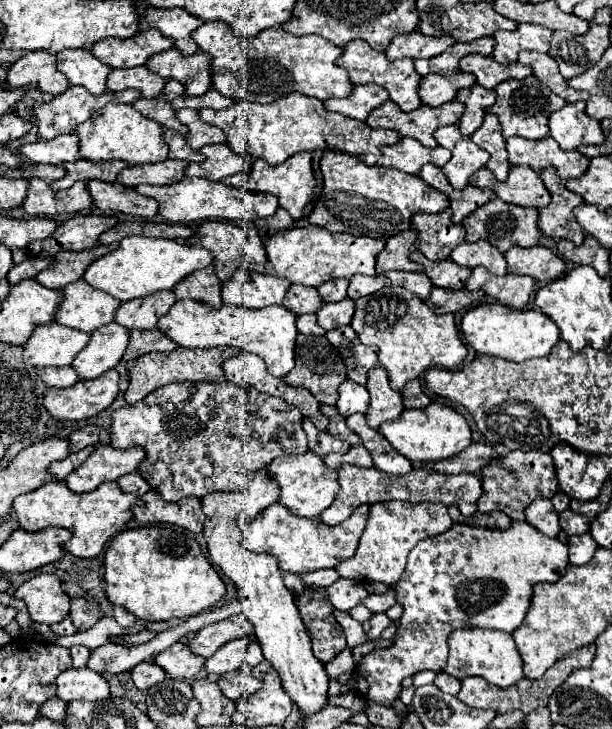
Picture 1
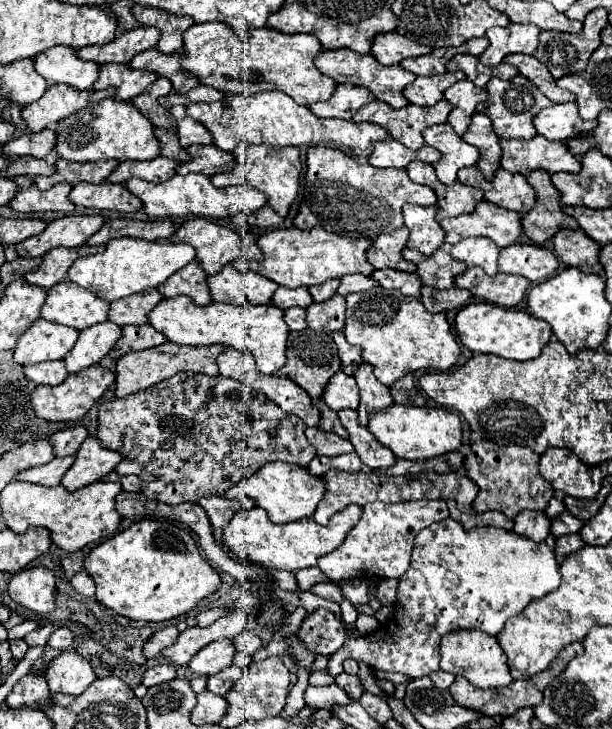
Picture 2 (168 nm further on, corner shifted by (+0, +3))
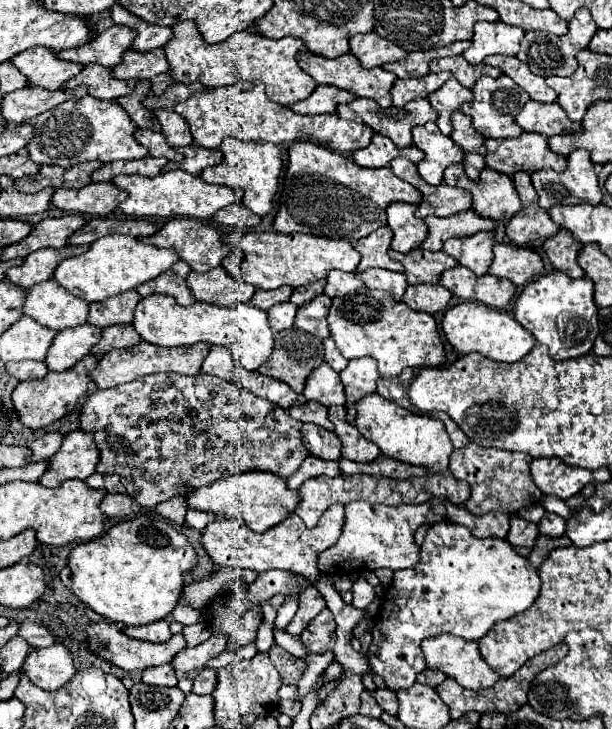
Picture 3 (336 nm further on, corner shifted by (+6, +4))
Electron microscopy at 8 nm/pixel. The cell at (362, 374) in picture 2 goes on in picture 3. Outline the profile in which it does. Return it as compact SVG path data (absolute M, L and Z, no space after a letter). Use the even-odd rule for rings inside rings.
M357 358L351 360L341 372L341 382L345 386L345 396L347 396L347 418L355 420L355 404L365 396L375 390L375 382L379 378L377 372L377 360L373 358Z

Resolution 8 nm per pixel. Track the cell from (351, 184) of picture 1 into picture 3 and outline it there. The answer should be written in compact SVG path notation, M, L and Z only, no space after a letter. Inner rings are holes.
M295 142L289 148L289 166L283 176L279 210L273 228L281 234L303 232L355 242L385 226L385 210L391 202L419 204L421 194L397 178L391 168L361 168L351 158L313 142Z

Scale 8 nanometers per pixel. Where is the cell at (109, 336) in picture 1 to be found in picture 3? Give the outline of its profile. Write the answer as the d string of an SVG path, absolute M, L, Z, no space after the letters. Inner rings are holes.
M81 324L69 330L61 330L55 334L45 364L51 372L61 372L79 362L83 356L87 356L101 338L101 328L91 324Z

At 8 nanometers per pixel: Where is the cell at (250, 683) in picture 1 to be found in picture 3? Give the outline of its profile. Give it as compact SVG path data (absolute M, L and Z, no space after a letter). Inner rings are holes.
M203 668L195 678L193 678L193 692L195 694L211 694L217 684L217 672L211 668Z

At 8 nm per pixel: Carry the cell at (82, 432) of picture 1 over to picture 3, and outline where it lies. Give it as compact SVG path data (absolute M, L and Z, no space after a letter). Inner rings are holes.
M47 432L41 438L37 438L33 444L27 446L31 448L31 462L49 460L61 448L61 440L63 440L63 434L59 432Z

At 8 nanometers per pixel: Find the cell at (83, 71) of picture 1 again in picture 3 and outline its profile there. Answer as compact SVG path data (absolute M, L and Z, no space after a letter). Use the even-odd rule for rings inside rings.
M29 48L11 58L13 66L27 78L29 86L57 90L65 80L73 78L83 66L75 62L57 60L57 56L47 48Z

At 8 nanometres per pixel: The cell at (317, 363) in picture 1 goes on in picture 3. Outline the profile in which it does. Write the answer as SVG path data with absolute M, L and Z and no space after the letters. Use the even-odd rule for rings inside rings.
M289 328L275 334L275 346L259 374L289 384L297 394L303 392L309 372L323 362L323 342L299 328Z

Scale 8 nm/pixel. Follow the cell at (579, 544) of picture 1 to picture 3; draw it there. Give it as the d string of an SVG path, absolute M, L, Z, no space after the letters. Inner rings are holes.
M539 536L539 538L535 540L535 546L531 548L531 554L527 556L527 560L533 562L533 566L537 568L551 550L555 550L555 548L559 548L559 546L569 546L569 544L571 544L571 540L569 540L567 536L559 536L559 538Z

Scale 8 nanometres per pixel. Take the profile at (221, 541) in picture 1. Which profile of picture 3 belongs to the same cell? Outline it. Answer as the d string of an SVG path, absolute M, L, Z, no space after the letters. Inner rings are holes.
M189 510L185 520L187 520L187 526L191 526L191 528L203 532L205 526L207 526L209 522L213 522L215 518L217 518L217 516L213 516L213 514L205 514L205 512L193 512L193 510Z

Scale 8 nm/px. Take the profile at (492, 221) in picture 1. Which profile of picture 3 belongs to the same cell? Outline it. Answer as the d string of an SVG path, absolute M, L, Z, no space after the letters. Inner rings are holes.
M467 210L467 212L461 212L461 214L453 214L449 218L429 216L423 222L427 224L427 238L425 238L425 242L421 242L421 248L431 250L431 252L441 250L445 240L449 240L449 238L461 238L461 236L477 234L479 230L487 230L489 232L495 226L493 220L483 220L473 210Z

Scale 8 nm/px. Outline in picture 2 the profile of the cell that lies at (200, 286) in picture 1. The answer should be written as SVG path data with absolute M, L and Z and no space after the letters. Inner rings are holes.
M191 261L177 273L173 273L163 285L157 287L163 297L175 297L175 295L189 295L195 305L209 305L211 293L207 285L207 273L199 265L199 261Z

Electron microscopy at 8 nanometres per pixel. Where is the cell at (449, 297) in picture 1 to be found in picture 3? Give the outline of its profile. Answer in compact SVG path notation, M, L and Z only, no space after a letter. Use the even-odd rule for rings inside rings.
M415 284L415 286L407 286L405 294L403 294L403 302L419 312L427 312L427 314L435 314L441 312L449 306L449 300L453 298L451 292L447 292L447 288L443 288L441 284Z

